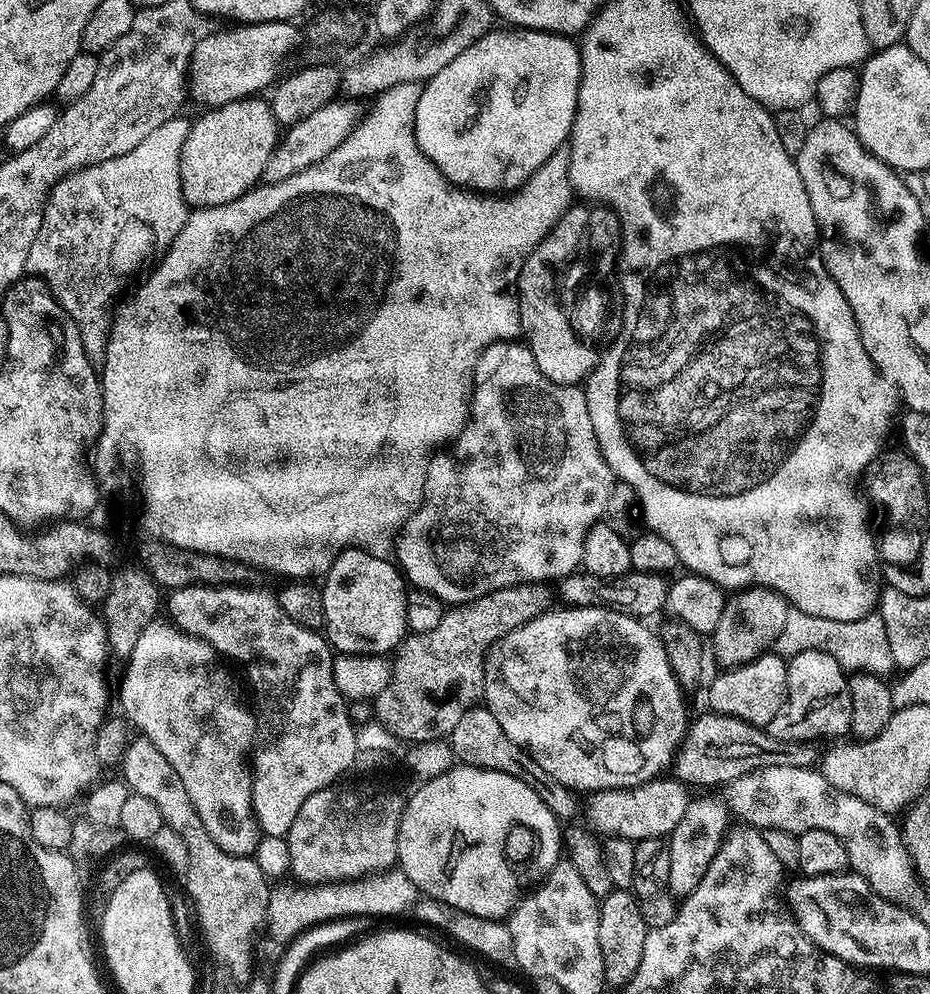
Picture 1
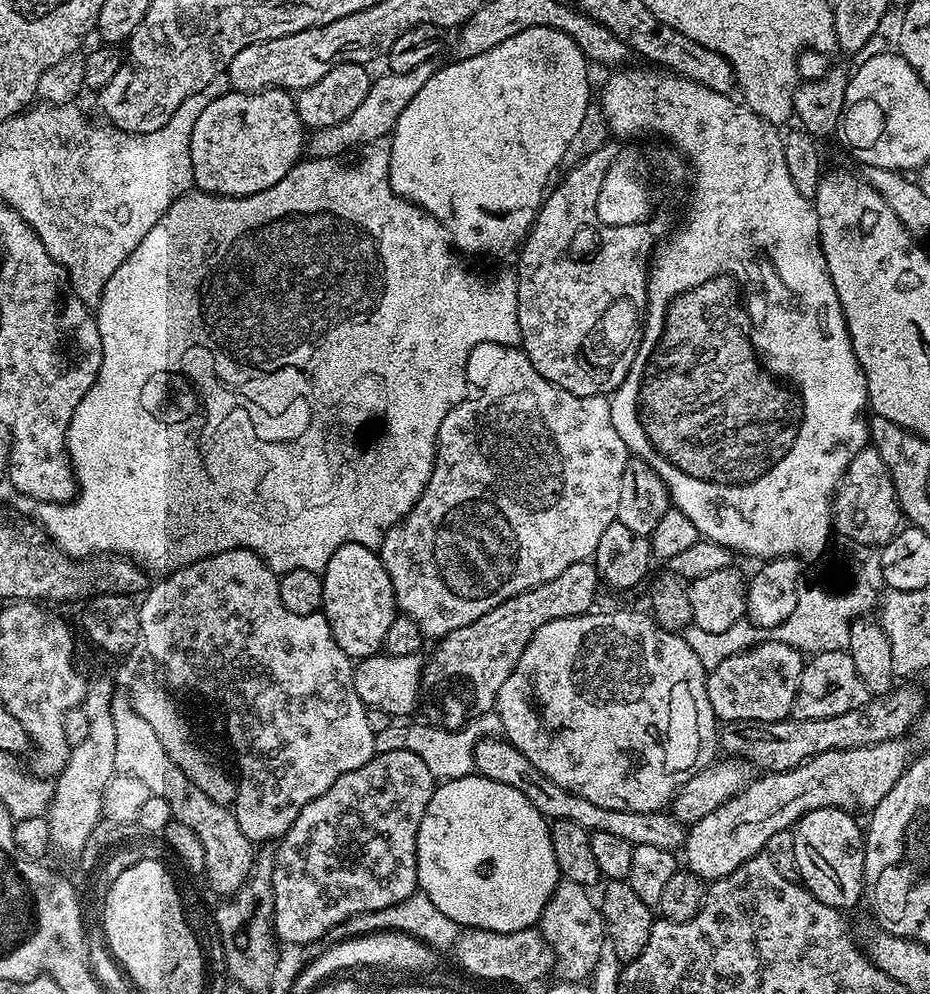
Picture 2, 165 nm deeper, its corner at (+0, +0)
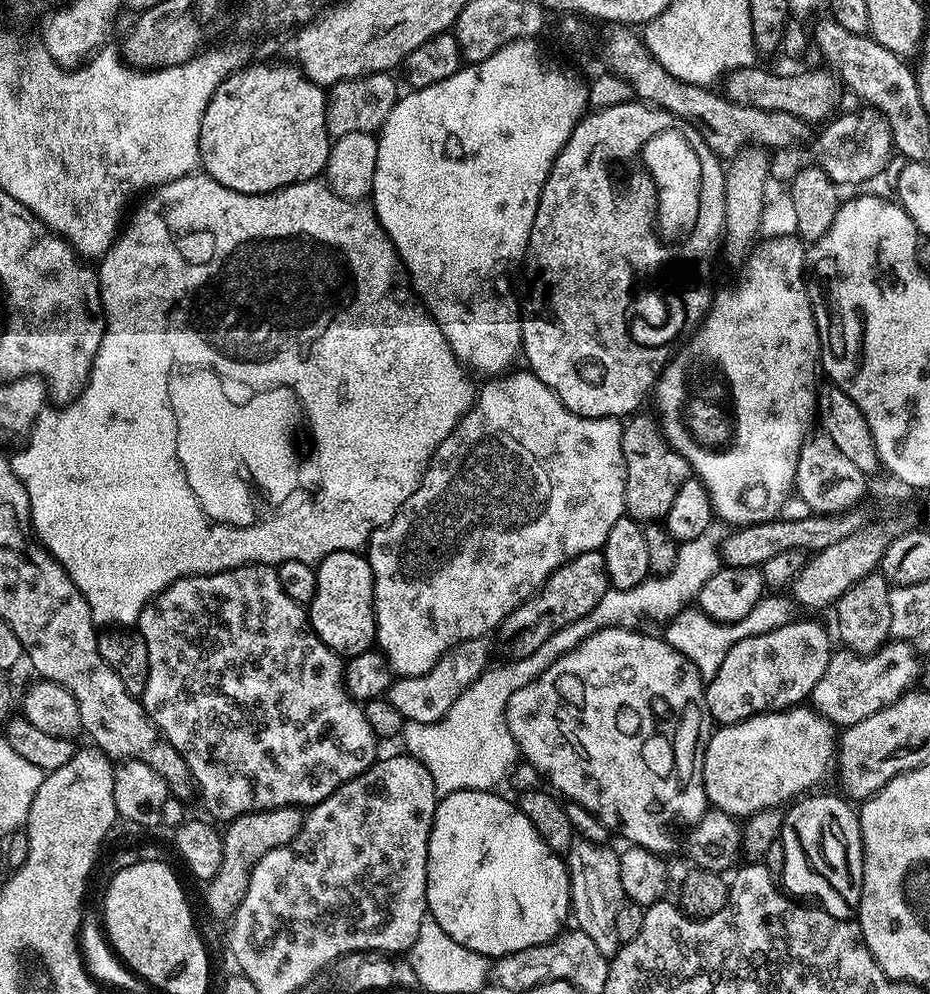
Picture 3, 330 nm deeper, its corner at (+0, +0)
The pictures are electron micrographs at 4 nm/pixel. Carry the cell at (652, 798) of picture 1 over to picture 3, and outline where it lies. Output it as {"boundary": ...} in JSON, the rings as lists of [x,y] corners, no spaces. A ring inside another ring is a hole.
{"boundary":[[[797,706],[786,708],[782,712],[763,712],[761,716],[752,716],[749,720],[743,720],[737,724],[725,724],[715,729],[717,732],[707,737],[704,745],[704,765],[702,766],[702,778],[704,779],[704,793],[708,796],[708,803],[711,807],[721,808],[726,814],[737,818],[747,818],[760,812],[764,808],[776,808],[781,806],[786,800],[800,798],[805,795],[824,775],[828,772],[828,763],[833,763],[834,753],[838,748],[838,736],[833,725],[829,724],[819,712],[808,706]]]}

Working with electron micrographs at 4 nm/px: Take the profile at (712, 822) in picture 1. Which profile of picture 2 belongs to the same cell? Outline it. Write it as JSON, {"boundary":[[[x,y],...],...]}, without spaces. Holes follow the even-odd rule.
{"boundary":[[[903,739],[887,740],[878,742],[874,746],[858,746],[850,750],[830,750],[826,754],[818,754],[810,758],[805,764],[800,764],[796,768],[791,768],[785,772],[769,772],[760,774],[749,779],[748,785],[734,798],[722,802],[718,810],[713,810],[706,814],[694,825],[687,829],[684,846],[682,849],[682,860],[686,863],[687,871],[693,872],[705,882],[711,882],[719,877],[730,874],[742,866],[750,858],[761,855],[767,849],[770,838],[779,832],[787,832],[795,825],[800,817],[805,816],[810,810],[815,808],[840,808],[844,812],[853,814],[871,813],[872,809],[890,794],[894,782],[904,773],[904,769],[910,763],[908,748],[904,745]]]}

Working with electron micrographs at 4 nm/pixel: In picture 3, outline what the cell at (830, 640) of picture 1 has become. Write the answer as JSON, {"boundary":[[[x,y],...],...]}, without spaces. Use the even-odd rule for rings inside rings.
{"boundary":[[[772,594],[772,597],[770,596],[760,599],[754,606],[754,610],[750,610],[750,614],[746,614],[746,618],[733,624],[720,624],[709,618],[706,613],[701,612],[696,606],[683,608],[676,616],[667,621],[665,628],[668,629],[662,632],[662,639],[670,646],[674,646],[674,650],[678,650],[683,656],[690,658],[690,662],[694,662],[698,674],[707,682],[714,678],[714,674],[718,674],[718,666],[722,666],[722,658],[726,658],[730,646],[742,642],[742,638],[773,632],[790,623],[787,602],[779,600],[776,597],[779,595]]]}

